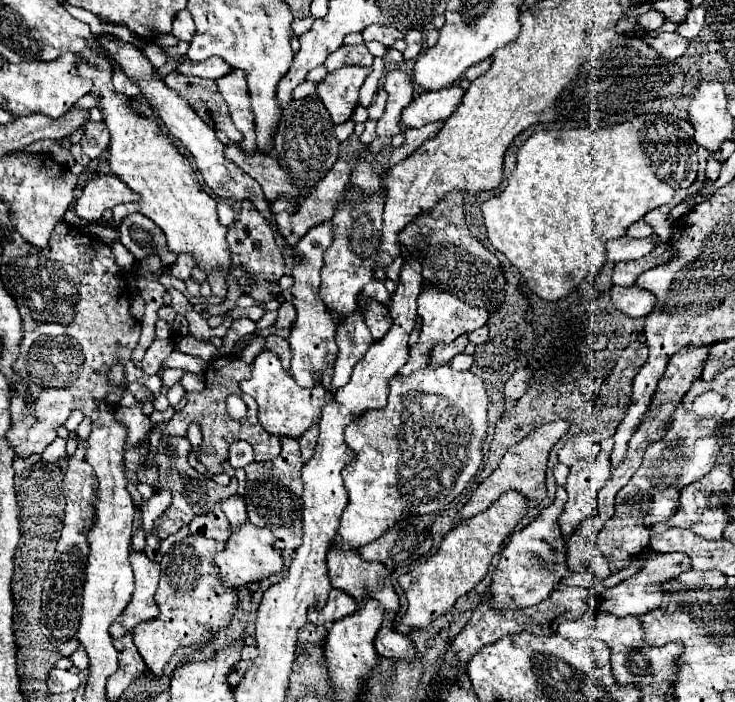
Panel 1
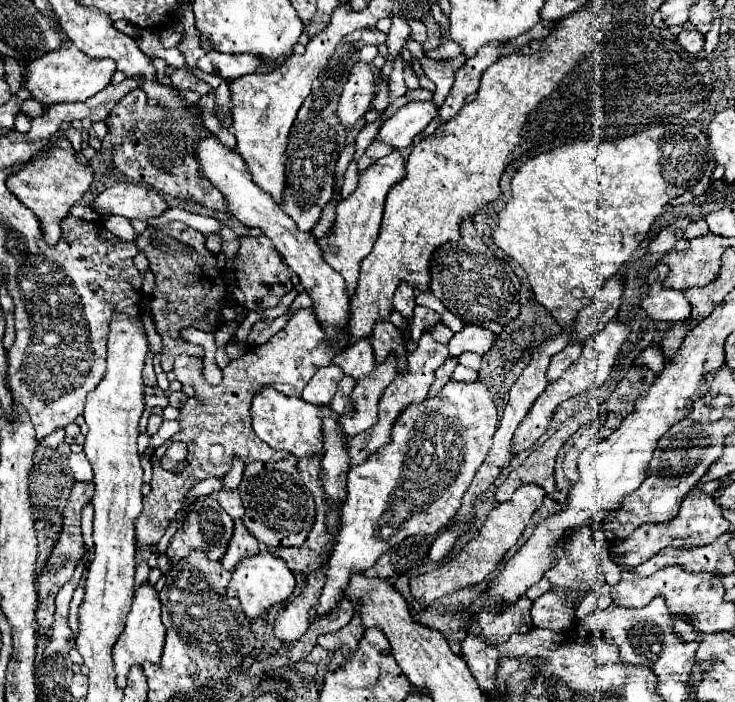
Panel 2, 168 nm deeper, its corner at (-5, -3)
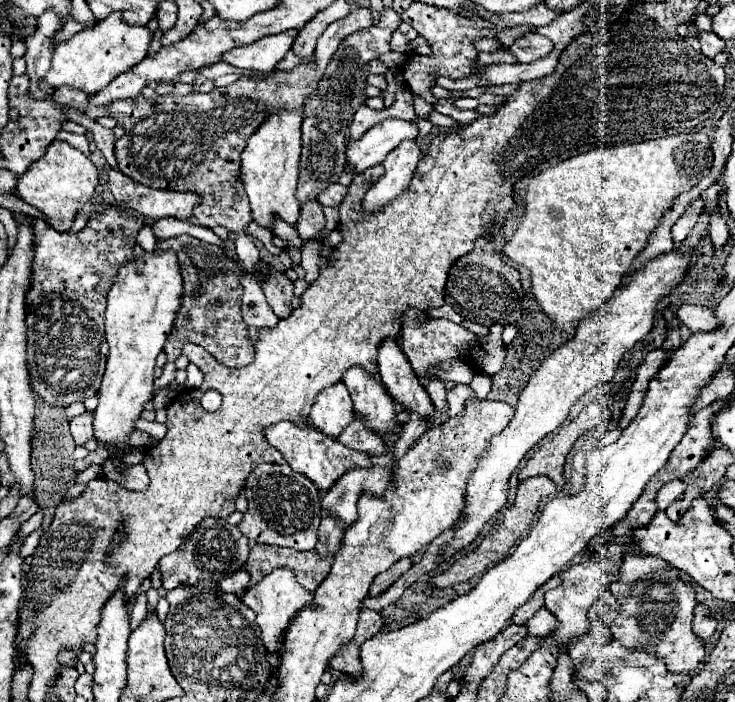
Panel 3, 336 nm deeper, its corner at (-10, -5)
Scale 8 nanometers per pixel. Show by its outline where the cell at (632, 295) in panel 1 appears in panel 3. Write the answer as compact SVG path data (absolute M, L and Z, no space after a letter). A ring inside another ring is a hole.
M686 304L686 306L680 306L676 310L676 320L684 326L688 326L692 332L710 332L714 330L718 324L716 324L716 318L714 318L714 312L708 308L708 306L692 306L692 304Z

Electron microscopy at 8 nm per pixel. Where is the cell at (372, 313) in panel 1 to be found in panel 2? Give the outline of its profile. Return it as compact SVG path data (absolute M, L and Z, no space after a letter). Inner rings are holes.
M377 322L373 326L373 334L369 336L373 352L375 352L375 360L377 364L385 362L391 354L397 356L397 370L399 372L407 372L407 352L403 346L403 340L399 340L399 330L389 322Z

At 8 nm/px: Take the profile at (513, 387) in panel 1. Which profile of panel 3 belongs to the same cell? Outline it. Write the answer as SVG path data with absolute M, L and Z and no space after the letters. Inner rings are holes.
M676 134L676 136L664 136L664 138L656 138L656 140L648 140L648 142L638 142L638 144L622 144L622 146L612 146L612 148L594 148L588 150L584 154L572 156L564 162L558 162L556 166L550 166L548 170L542 170L538 176L534 176L528 184L528 192L526 192L526 212L524 218L518 226L518 230L514 232L514 236L510 238L510 242L506 242L504 246L504 254L514 260L516 264L522 264L530 270L532 274L532 294L536 296L538 304L542 306L542 310L548 314L548 318L560 326L570 338L574 338L576 328L580 326L580 322L590 316L590 312L594 312L600 304L604 304L614 290L620 284L622 274L628 270L630 262L636 258L636 254L646 246L650 232L658 226L658 220L662 218L664 210L672 206L672 200L682 194L688 192L690 188L696 186L698 178L708 174L712 166L712 150L710 150L710 138L706 134Z

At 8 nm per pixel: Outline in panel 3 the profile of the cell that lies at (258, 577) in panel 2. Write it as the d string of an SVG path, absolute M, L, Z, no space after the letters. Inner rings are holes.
M274 568L270 574L266 574L256 586L248 588L242 592L242 602L252 608L256 612L256 624L260 626L262 634L262 642L268 648L268 652L276 652L278 648L278 636L290 626L290 618L302 610L304 606L314 602L314 594L308 592L306 588L302 588L296 578L294 572L288 568Z

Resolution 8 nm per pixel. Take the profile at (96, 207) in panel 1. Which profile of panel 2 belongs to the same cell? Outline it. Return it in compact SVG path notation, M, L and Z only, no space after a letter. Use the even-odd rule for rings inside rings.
M131 182L107 188L95 198L93 206L99 212L119 214L129 220L147 220L153 216L161 216L169 208L163 194Z

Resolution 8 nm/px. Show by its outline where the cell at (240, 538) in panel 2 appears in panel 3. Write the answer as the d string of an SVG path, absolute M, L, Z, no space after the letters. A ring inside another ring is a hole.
M244 564L244 568L240 568L240 572L234 572L234 576L224 578L218 586L220 586L222 592L240 594L248 584L250 584L250 576L248 576L248 568L246 568L246 564Z

